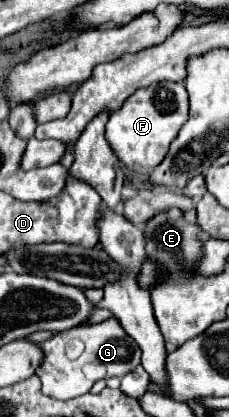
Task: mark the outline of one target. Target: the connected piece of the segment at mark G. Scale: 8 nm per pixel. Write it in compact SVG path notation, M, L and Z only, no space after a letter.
M111 318L99 324L83 324L67 332L55 332L49 340L41 342L43 362L35 370L43 384L43 394L55 400L69 400L87 394L97 380L103 378L123 378L141 364L141 352L135 340L123 332L119 320Z

